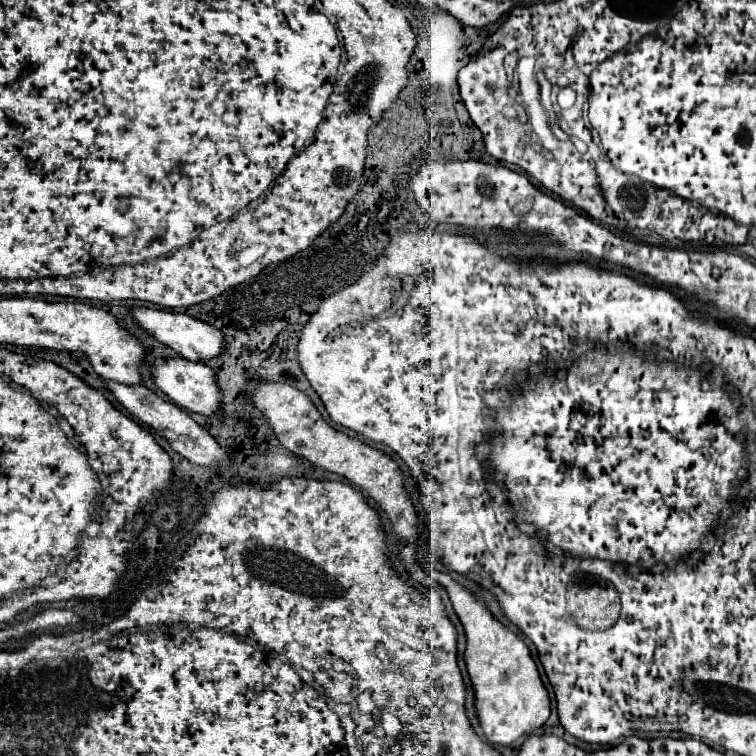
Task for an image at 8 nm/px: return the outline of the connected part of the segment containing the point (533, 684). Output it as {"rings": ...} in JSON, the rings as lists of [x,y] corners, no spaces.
{"rings":[[[431,571],[431,577],[445,587],[449,599],[455,603],[453,609],[465,629],[465,637],[467,637],[467,647],[465,647],[465,663],[467,663],[467,673],[471,677],[473,683],[473,691],[475,691],[475,709],[477,709],[477,717],[479,723],[483,727],[483,733],[487,737],[489,743],[493,745],[511,745],[513,741],[517,741],[521,735],[529,735],[533,731],[537,731],[539,727],[545,725],[545,721],[549,719],[549,695],[547,689],[543,687],[543,681],[539,677],[539,671],[535,667],[535,661],[531,659],[529,647],[507,627],[503,627],[479,601],[475,601],[475,597],[465,591],[461,585],[457,585],[447,573],[435,573]]]}

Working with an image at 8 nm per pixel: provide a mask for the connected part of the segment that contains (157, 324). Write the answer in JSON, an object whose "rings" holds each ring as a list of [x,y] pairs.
{"rings":[[[135,307],[129,311],[133,321],[145,329],[153,339],[157,339],[159,343],[171,347],[173,351],[177,351],[181,357],[185,359],[191,359],[191,361],[205,361],[205,359],[211,359],[211,357],[217,357],[219,353],[223,353],[225,349],[225,343],[223,343],[223,335],[199,321],[199,319],[193,319],[189,315],[183,315],[183,313],[173,313],[173,311],[161,311],[161,309],[151,309],[151,307]]]}

